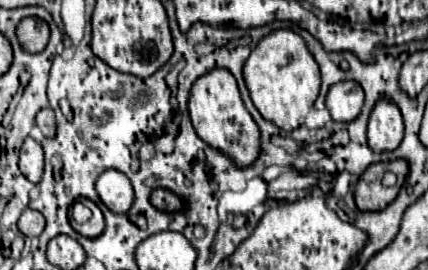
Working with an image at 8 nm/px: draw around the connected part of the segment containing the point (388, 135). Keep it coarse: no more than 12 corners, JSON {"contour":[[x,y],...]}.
{"contour":[[380,100],[368,120],[368,146],[392,152],[400,146],[400,110]]}

